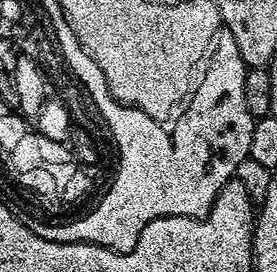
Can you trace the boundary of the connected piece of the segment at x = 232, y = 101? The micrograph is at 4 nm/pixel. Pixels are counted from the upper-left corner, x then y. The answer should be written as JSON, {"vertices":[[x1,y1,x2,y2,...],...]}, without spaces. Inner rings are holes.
{"vertices":[[227,30,217,32,216,40,211,48,207,60,205,76,194,93,193,100,181,115,180,119,172,124,173,132,168,135,166,128,152,120,152,117,137,114,129,108,117,108,106,95,105,82,94,62,80,52,73,51,70,56,71,65,75,73,84,84,89,84,92,96,96,96,101,111,110,114,117,139,121,139,121,148,125,150,125,163,121,163,121,179,117,179,117,187,101,203,101,211,97,215,89,215,85,223,73,223,73,227,39,227,36,228,39,237,47,237,47,241,60,243,94,243,100,247,109,247,113,251,126,252,135,249,143,229,151,221,159,217,191,217,203,219,213,208,217,194,227,185,230,179,236,176,239,161,249,158,251,149,251,133,253,132,253,114,247,109,247,101,243,101,243,85,245,84,246,66,239,53,239,45,235,45,235,37]]}

